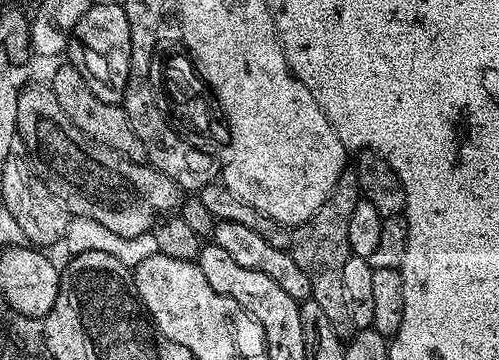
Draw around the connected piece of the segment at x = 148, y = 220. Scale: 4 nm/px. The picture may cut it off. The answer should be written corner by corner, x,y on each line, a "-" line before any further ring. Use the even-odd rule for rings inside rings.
48,85
20,86
17,94
17,136
20,148
43,183
74,217
86,217
123,237
150,232
161,215
179,205
177,184
148,163
134,163
114,149
97,145
67,115

